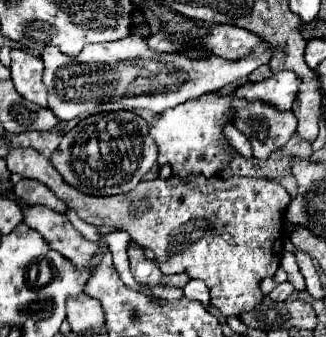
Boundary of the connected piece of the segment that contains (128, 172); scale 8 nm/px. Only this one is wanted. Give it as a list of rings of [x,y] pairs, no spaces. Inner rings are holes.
[[[103,112],[81,120],[69,130],[51,156],[51,164],[63,180],[91,196],[115,196],[133,190],[153,168],[157,146],[149,136],[147,122],[135,112]]]

